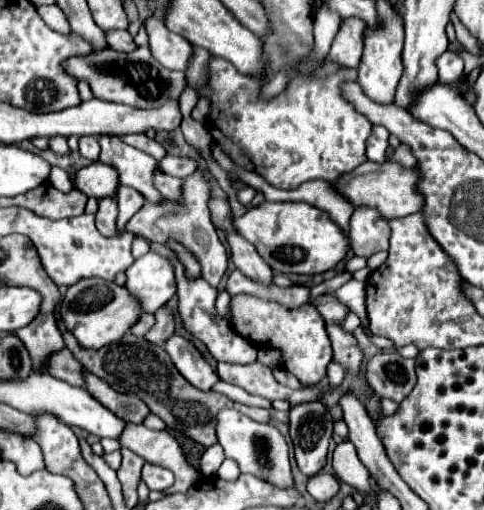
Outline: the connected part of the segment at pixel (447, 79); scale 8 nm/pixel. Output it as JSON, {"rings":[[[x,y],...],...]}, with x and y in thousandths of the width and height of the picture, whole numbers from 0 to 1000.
{"rings":[[[917,100],[905,116],[901,116],[901,131],[905,131],[905,151],[913,163],[934,167],[955,151],[959,139],[959,120],[930,100]]]}

